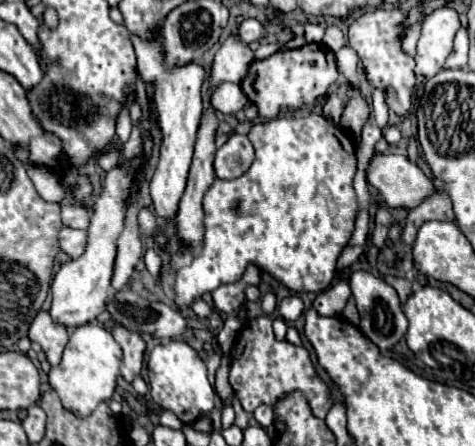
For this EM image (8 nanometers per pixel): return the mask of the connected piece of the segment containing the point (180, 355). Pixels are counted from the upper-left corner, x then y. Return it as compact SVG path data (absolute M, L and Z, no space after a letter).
M169 341L157 345L149 353L149 389L153 401L161 409L173 411L183 423L195 423L215 405L215 391L207 381L207 367L199 353L185 341Z

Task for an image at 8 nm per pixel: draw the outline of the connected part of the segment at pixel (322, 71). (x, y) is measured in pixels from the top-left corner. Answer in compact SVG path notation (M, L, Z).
M307 43L299 49L277 51L267 59L255 59L249 65L245 79L241 81L241 89L247 99L257 107L259 116L270 120L279 115L284 107L301 109L313 105L319 96L327 93L338 76L333 51L323 43Z

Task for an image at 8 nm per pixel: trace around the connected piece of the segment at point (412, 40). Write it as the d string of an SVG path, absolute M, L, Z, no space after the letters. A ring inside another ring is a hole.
M417 23L411 31L409 31L409 35L403 39L403 51L407 53L407 55L415 55L415 43L417 43L417 37L419 37L419 29L421 29L421 23Z

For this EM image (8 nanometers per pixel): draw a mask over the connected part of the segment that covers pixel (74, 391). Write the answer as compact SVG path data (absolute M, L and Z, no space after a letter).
M91 323L81 325L69 337L61 363L51 367L49 385L55 389L67 411L71 411L79 419L85 419L101 401L109 401L115 393L121 357L121 347L105 327Z

